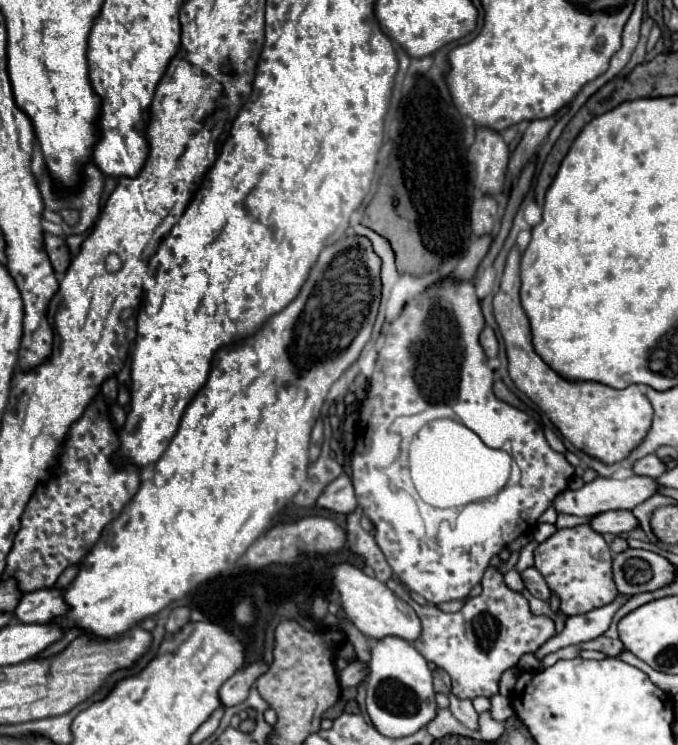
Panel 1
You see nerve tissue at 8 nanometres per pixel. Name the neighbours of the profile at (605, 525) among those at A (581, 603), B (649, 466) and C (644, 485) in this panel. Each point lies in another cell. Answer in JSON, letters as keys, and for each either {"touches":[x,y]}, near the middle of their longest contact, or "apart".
{"A":{"touches":[594,530]},"B":"apart","C":{"touches":[612,510]}}

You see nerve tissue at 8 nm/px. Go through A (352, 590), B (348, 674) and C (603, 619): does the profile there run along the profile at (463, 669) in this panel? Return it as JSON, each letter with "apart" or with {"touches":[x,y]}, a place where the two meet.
{"A":{"touches":[407,604]},"B":"apart","C":{"touches":[545,642]}}

